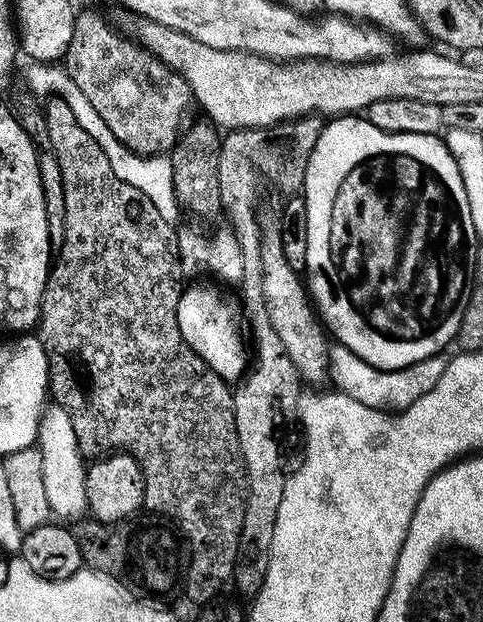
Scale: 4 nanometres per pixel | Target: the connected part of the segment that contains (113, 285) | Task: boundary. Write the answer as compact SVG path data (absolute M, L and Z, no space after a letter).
M58 98L48 99L45 104L45 115L49 151L57 158L57 166L61 166L61 182L65 186L65 238L57 249L51 271L47 273L43 307L39 309L37 321L37 335L47 355L49 392L54 403L63 405L69 414L73 422L73 434L77 434L79 451L84 457L95 458L112 446L122 445L141 466L144 505L163 516L172 516L176 520L174 523L178 531L183 533L189 545L187 574L183 578L182 591L187 591L187 596L193 603L203 604L206 600L213 599L226 584L228 587L229 581L234 577L235 562L239 559L241 522L245 522L247 471L243 465L241 446L237 442L233 392L228 381L216 379L214 375L209 374L203 359L192 350L189 342L185 342L185 338L181 338L181 330L177 326L177 302L185 291L185 275L179 262L176 225L165 222L165 218L161 218L161 210L157 210L157 206L153 206L153 202L149 202L149 198L144 192L137 190L137 186L129 186L129 182L121 182L121 178L113 174L113 166L109 166L109 158L105 158L105 150L101 150L96 140L82 128L81 122L77 122L73 110L69 110L69 102Z

